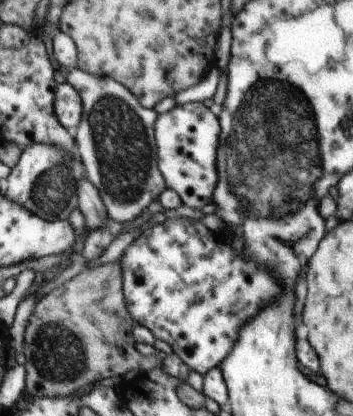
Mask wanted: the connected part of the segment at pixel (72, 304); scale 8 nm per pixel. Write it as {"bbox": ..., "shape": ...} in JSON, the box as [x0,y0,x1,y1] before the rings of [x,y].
{"bbox":[24,261,149,397],"shape":[[[118,261],[83,269],[62,286],[38,300],[29,317],[24,339],[26,387],[24,397],[69,397],[101,378],[123,376],[129,370],[149,370],[135,348],[133,329],[137,322],[129,314],[122,291],[122,268]]]}

